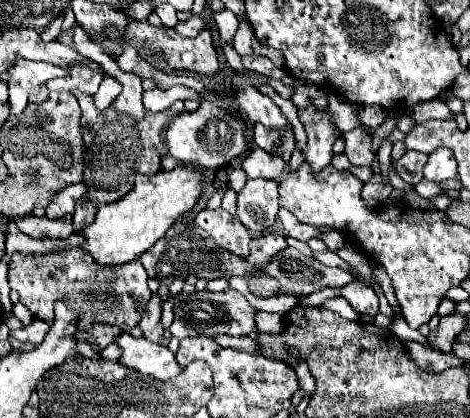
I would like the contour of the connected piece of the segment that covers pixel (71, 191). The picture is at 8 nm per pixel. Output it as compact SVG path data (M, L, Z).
M84 184L66 186L66 190L60 190L58 194L54 194L54 200L46 206L46 216L48 218L60 218L64 214L74 212L74 204L78 200L82 200L84 192L86 192Z

